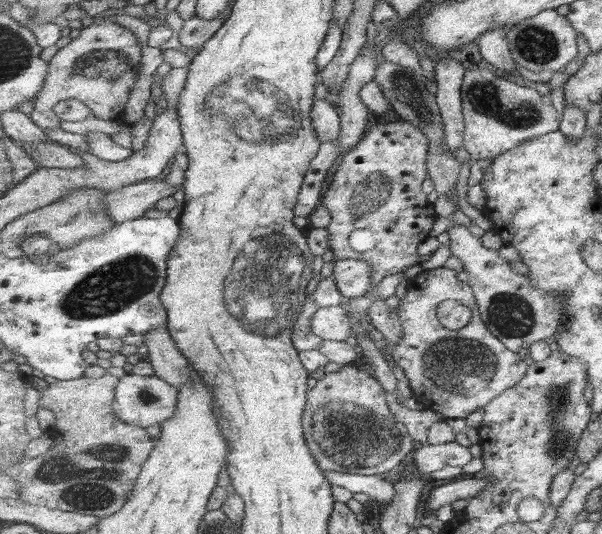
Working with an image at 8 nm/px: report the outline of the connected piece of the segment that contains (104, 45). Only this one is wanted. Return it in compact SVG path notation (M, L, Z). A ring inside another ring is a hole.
M95 19L92 25L82 29L79 36L72 39L65 48L58 48L49 60L49 77L45 80L43 91L33 100L34 109L30 113L31 118L44 129L60 127L59 122L62 120L54 110L55 105L62 100L79 99L85 101L99 119L117 121L124 114L139 71L141 71L141 46L137 42L137 36L114 20Z

